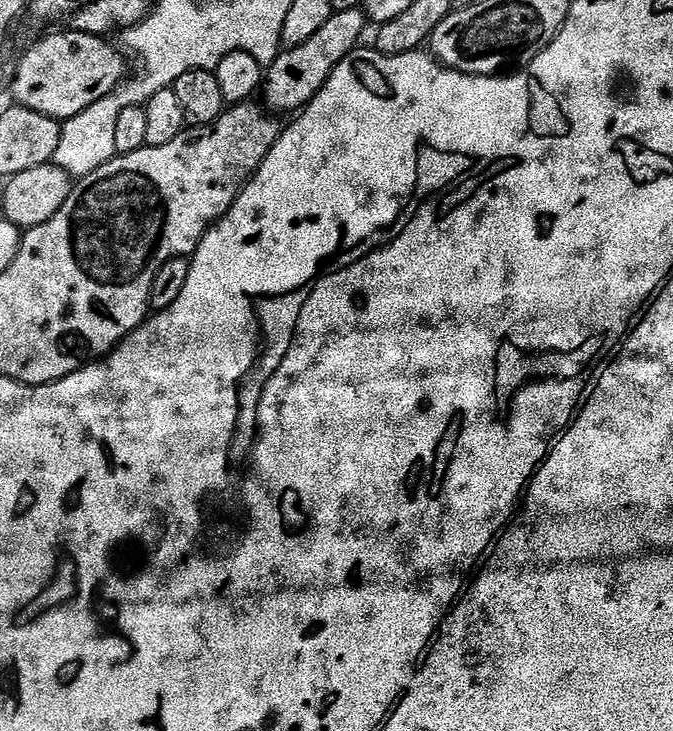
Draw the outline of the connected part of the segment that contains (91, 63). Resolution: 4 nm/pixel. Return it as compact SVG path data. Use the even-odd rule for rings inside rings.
M64 30L64 32L56 32L53 36L44 36L20 61L16 64L16 73L12 76L12 96L17 105L30 110L38 110L38 114L46 114L51 120L59 120L61 122L74 118L82 110L86 110L90 106L94 106L94 102L98 102L102 97L109 96L116 88L116 85L125 79L126 71L124 72L124 60L116 53L116 48L112 44L107 44L108 40L103 35L91 36L88 33L74 32Z

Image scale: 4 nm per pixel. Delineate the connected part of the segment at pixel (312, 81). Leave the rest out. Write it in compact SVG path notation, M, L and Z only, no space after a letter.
M360 8L336 10L333 11L330 22L326 22L326 26L322 26L322 30L314 34L314 38L306 38L306 42L293 48L285 47L276 61L267 65L266 75L262 80L263 103L276 114L295 113L303 109L305 104L316 97L332 68L338 66L342 58L356 51L361 43L360 35L364 32L364 24L366 25L366 16Z

